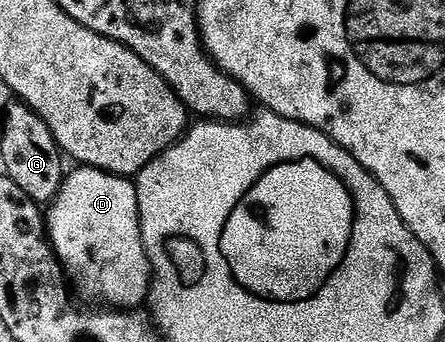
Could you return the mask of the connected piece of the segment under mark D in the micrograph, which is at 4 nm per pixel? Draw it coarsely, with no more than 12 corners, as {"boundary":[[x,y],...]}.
{"boundary":[[78,165],[49,245],[90,303],[136,311],[151,285],[137,187]]}

